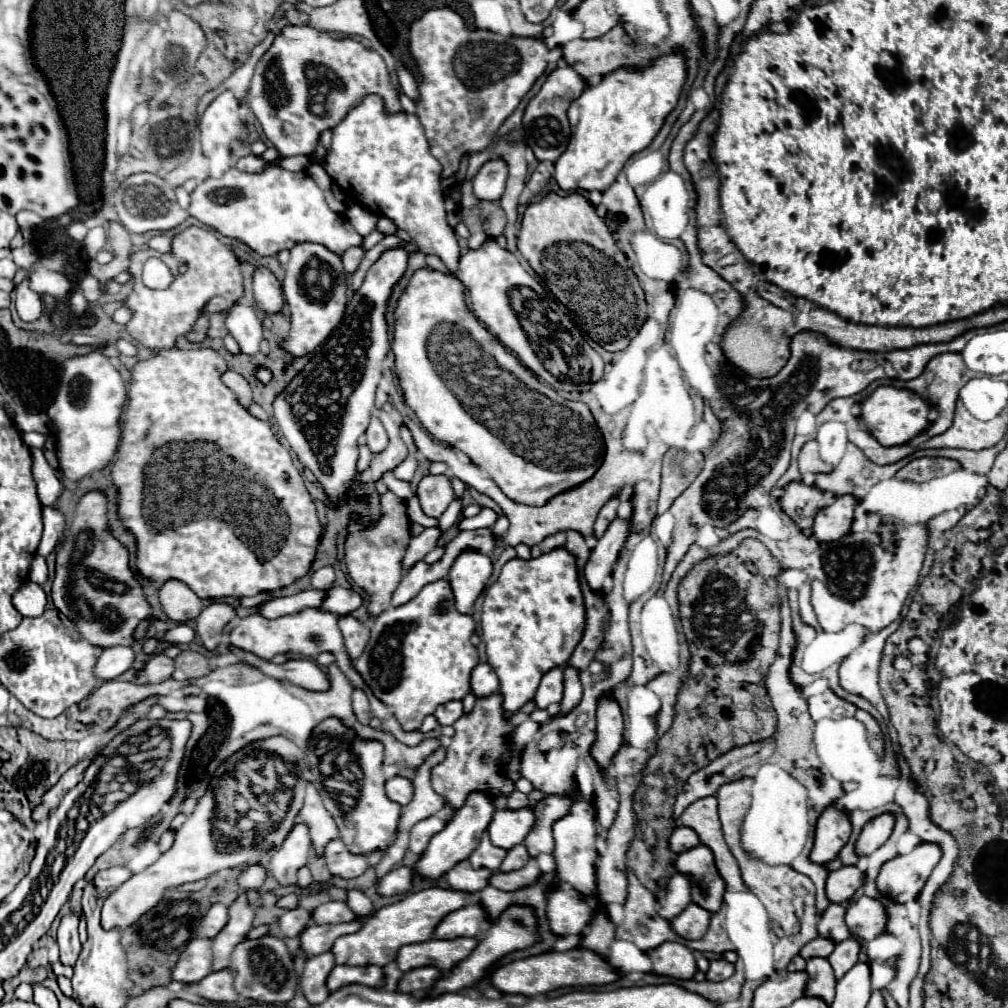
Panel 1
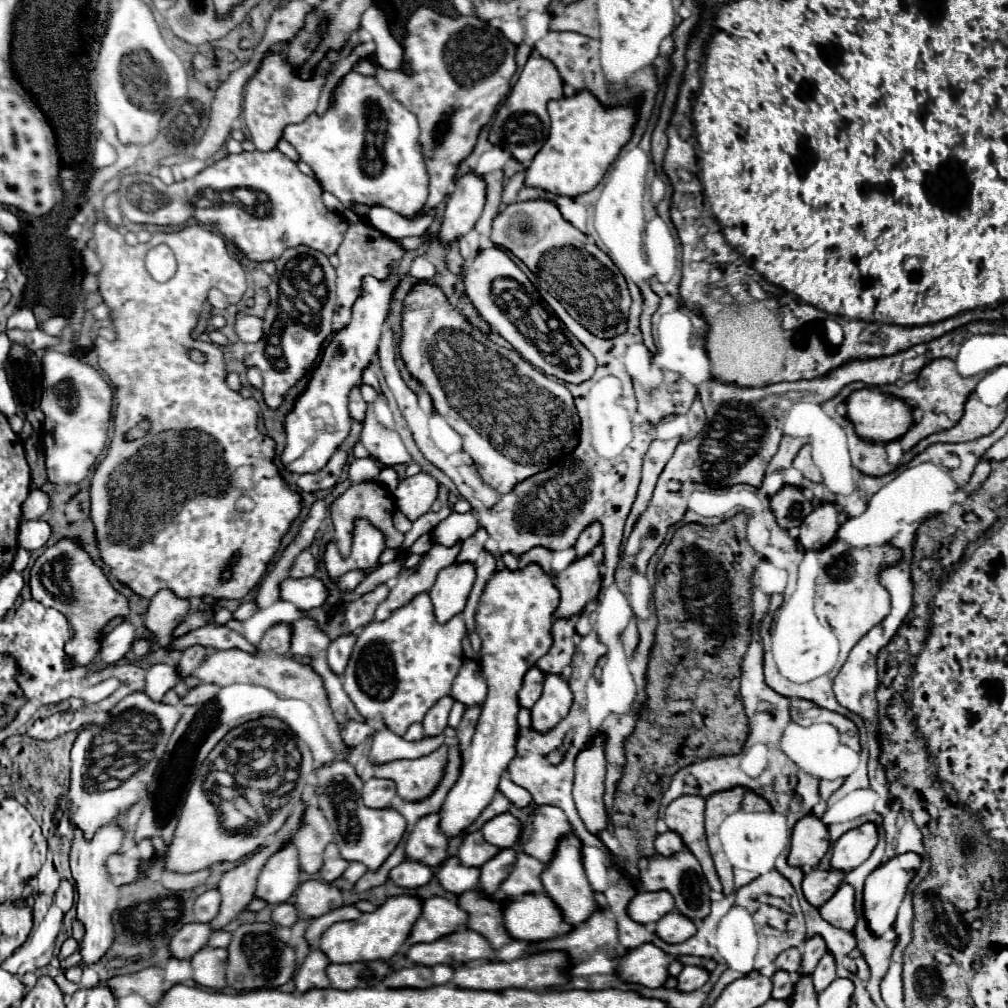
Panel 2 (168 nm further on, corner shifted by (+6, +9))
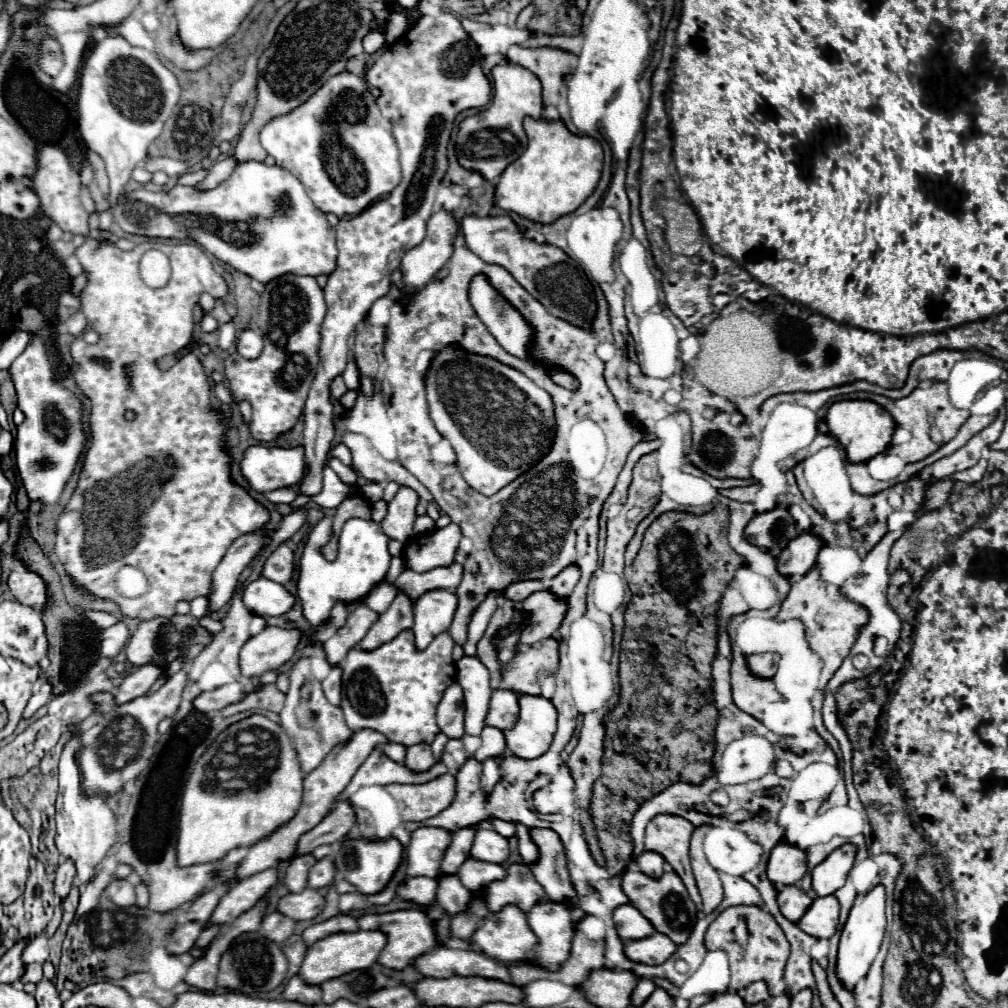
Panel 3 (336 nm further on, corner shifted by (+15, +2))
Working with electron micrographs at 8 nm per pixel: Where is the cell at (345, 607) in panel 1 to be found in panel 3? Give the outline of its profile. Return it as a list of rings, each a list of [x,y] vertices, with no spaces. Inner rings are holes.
[[[266,578],[248,584],[242,596],[244,604],[258,616],[280,616],[294,608],[294,596],[282,586]]]

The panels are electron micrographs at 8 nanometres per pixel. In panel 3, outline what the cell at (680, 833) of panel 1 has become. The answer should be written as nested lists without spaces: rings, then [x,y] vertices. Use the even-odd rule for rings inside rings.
[[[646,850],[638,856],[638,866],[644,874],[648,874],[650,878],[660,878],[664,868],[666,868],[666,860],[662,854],[658,852],[652,852],[652,850]]]

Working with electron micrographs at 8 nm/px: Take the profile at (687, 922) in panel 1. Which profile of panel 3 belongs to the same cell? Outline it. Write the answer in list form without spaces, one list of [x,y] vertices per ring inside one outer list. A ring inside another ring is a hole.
[[[654,932],[648,938],[624,942],[626,956],[644,964],[662,964],[668,956],[672,956],[672,952],[676,952],[676,948],[678,946],[662,932]]]

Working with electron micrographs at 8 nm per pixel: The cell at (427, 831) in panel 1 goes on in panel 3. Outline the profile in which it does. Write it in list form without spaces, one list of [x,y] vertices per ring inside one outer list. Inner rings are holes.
[[[422,826],[412,832],[410,846],[406,852],[406,874],[408,876],[440,876],[440,856],[448,848],[450,834],[442,828]]]

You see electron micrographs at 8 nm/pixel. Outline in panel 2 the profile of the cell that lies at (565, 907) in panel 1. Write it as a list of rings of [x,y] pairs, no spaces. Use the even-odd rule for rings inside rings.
[[[525,893],[507,903],[503,911],[505,929],[515,941],[539,943],[561,931],[561,911],[545,893]]]

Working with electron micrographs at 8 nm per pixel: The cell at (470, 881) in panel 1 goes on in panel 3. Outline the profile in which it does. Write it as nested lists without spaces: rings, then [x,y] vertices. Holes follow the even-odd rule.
[[[442,874],[442,876],[438,878],[436,900],[438,900],[438,904],[440,904],[448,914],[460,912],[460,908],[464,908],[464,904],[468,904],[470,898],[472,898],[470,890],[460,884],[460,880],[458,880],[456,874]]]

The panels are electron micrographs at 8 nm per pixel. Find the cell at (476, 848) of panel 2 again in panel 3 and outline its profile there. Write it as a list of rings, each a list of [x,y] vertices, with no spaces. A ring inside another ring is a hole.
[[[466,858],[464,864],[458,868],[458,878],[460,882],[474,894],[474,896],[484,896],[480,892],[482,886],[488,886],[492,880],[504,878],[504,866],[502,864],[492,864],[476,858]]]

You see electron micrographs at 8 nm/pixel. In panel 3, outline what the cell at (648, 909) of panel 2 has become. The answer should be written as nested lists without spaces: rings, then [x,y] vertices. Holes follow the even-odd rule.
[[[624,904],[614,910],[614,924],[622,940],[638,940],[644,936],[652,936],[654,932],[652,922],[646,916],[642,916],[640,910],[632,904]]]

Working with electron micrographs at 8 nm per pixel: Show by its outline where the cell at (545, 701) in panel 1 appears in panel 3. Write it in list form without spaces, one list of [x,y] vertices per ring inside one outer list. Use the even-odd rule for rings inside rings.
[[[506,688],[494,690],[490,708],[488,708],[488,716],[486,716],[486,724],[500,728],[500,730],[512,728],[520,714],[518,700],[520,700],[520,692],[516,690],[506,690]]]

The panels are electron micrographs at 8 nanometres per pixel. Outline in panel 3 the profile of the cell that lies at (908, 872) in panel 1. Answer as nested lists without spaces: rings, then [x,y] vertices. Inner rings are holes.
[[[878,884],[870,892],[856,898],[856,902],[850,910],[850,916],[842,928],[840,948],[838,948],[838,976],[846,984],[846,988],[850,988],[850,990],[868,972],[872,960],[878,954],[878,948],[884,938],[884,928],[886,928],[884,910],[886,910],[886,890],[882,884]]]

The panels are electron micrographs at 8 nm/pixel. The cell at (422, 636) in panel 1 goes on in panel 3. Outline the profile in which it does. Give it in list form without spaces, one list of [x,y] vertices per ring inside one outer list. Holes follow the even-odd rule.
[[[412,630],[400,632],[380,648],[352,648],[340,662],[342,668],[342,712],[346,724],[356,730],[376,730],[388,738],[412,746],[432,742],[440,732],[436,724],[436,706],[442,692],[456,682],[456,662],[452,660],[454,640],[448,632],[436,636],[426,650],[418,650]]]

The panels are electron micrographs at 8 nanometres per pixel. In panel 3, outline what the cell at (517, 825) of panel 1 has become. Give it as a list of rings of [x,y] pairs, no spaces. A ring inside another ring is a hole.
[[[480,828],[480,832],[476,832],[470,856],[478,858],[478,860],[484,860],[484,862],[504,864],[510,856],[508,840],[504,836],[500,836],[496,830]]]

